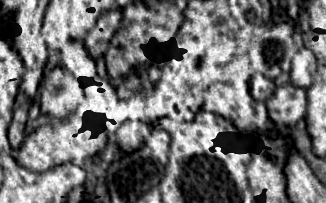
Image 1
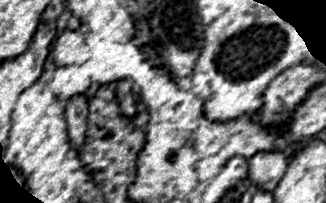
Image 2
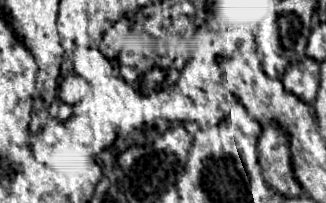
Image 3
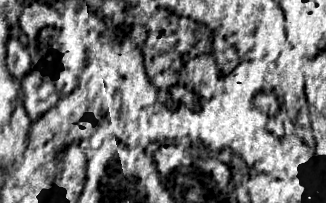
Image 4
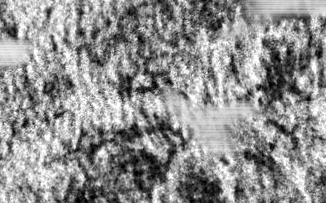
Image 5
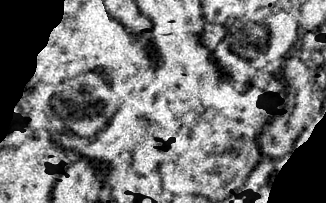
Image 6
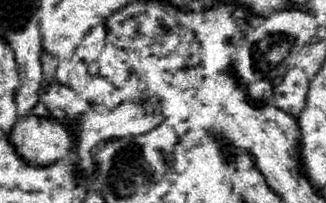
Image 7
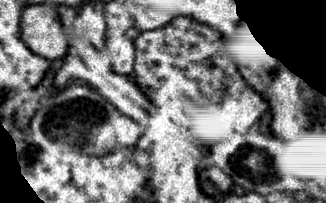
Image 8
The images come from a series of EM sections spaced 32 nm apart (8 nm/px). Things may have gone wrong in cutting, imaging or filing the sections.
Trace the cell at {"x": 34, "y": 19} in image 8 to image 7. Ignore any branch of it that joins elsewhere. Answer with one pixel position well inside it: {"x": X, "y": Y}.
{"x": 41, "y": 140}

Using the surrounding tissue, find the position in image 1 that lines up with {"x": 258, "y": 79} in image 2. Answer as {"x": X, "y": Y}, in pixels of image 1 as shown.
{"x": 234, "y": 173}

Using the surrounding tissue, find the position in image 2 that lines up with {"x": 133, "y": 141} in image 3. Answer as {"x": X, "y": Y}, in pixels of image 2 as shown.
{"x": 146, "y": 38}

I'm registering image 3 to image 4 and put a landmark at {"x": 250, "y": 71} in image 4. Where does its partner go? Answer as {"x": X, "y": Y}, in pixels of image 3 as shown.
{"x": 87, "y": 59}

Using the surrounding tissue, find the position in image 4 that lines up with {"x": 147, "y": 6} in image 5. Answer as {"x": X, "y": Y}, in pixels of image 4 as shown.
{"x": 186, "y": 19}

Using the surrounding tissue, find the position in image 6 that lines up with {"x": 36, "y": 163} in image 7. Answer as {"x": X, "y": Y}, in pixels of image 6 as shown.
{"x": 52, "y": 190}

